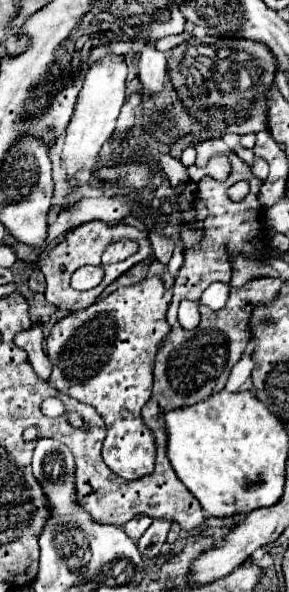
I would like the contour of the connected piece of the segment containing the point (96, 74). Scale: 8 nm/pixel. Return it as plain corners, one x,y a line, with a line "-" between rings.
108,54
88,68
84,76
84,86
78,94
76,108
74,108
74,114
66,128
66,138
64,138
62,166
66,168
68,176
74,176
82,168
96,166
98,152
102,144
112,136
120,108
126,100
126,76
128,76
126,58
116,56
116,54

